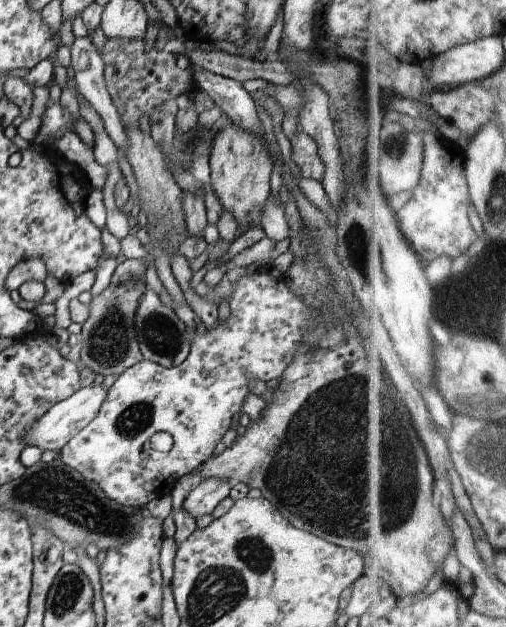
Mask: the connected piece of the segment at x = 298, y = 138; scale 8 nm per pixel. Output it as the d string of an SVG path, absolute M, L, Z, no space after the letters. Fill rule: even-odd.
M296 127L289 142L291 144L291 160L299 168L301 178L321 182L323 173L328 169L328 164L319 159L317 143L300 127Z

